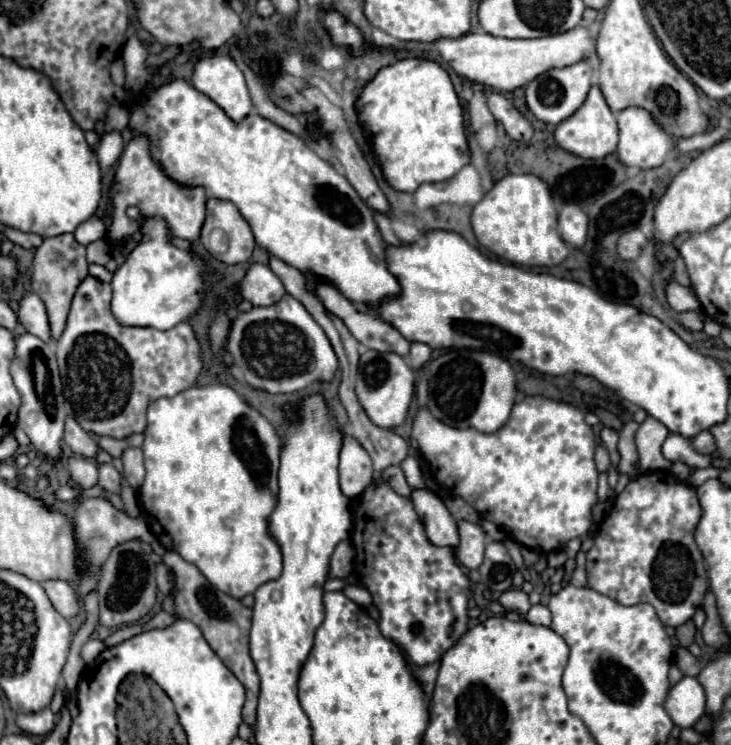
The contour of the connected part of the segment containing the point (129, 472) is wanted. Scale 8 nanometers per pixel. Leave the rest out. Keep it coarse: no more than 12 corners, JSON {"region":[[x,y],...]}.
{"region":[[143,450],[123,452],[123,476],[137,490],[145,478]]}

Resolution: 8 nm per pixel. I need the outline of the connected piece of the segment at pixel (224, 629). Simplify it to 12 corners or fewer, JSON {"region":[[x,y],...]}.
{"region":[[177,552],[177,614],[201,626],[211,650],[245,686],[255,726],[259,676],[249,656],[251,608],[215,590]]}

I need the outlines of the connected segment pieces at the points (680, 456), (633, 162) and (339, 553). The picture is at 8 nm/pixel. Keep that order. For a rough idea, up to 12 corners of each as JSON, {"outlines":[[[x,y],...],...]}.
{"outlines":[[[669,434],[661,446],[665,460],[689,468],[709,468],[711,456],[693,448],[681,434]],[[617,112],[617,156],[657,168],[669,152],[699,152],[705,138],[673,140],[651,112]],[[349,540],[337,544],[331,556],[331,574],[349,576],[355,550]]]}

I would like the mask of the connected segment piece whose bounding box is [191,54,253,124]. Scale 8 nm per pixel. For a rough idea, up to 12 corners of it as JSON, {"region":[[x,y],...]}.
{"region":[[229,56],[195,64],[193,86],[233,122],[253,112],[245,76]]}

